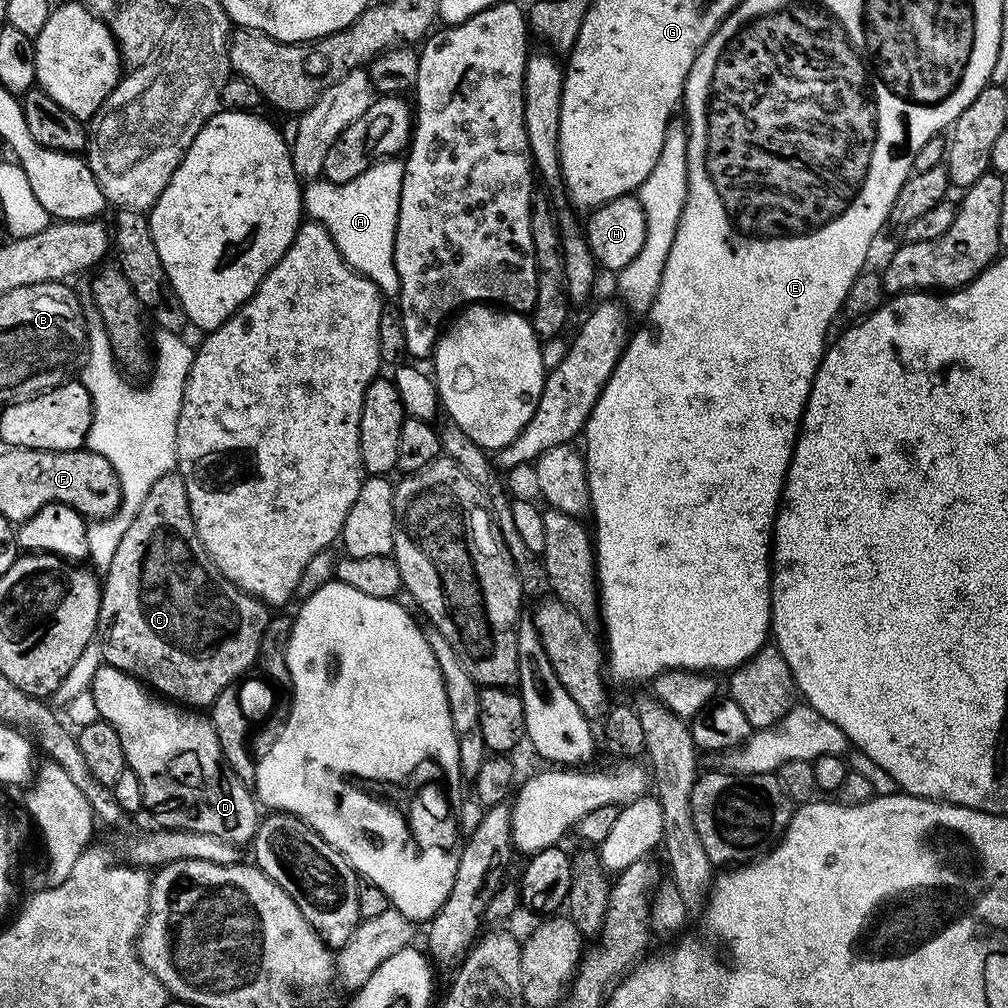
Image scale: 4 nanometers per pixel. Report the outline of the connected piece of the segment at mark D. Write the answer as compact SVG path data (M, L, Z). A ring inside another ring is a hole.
M105 663L100 665L98 674L94 674L91 696L92 704L96 707L95 715L114 726L122 742L125 765L134 770L134 774L138 774L138 782L142 782L144 808L152 811L152 816L161 829L184 829L212 835L237 846L247 845L251 841L256 834L258 823L257 801L245 781L230 775L224 763L218 734L207 715L157 694L129 672L123 672Z

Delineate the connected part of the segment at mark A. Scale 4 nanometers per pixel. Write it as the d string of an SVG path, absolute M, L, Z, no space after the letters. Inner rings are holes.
M389 158L370 165L358 178L350 178L350 182L335 184L317 178L302 188L302 208L307 219L327 230L330 238L334 238L334 246L338 246L340 257L354 271L374 282L384 298L400 294L398 266L394 266L394 238L403 177L403 159Z

